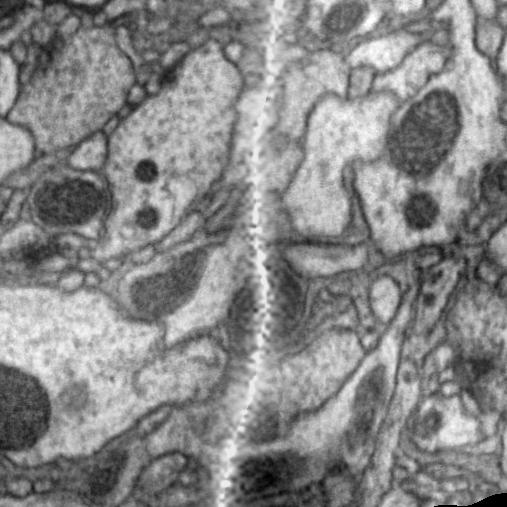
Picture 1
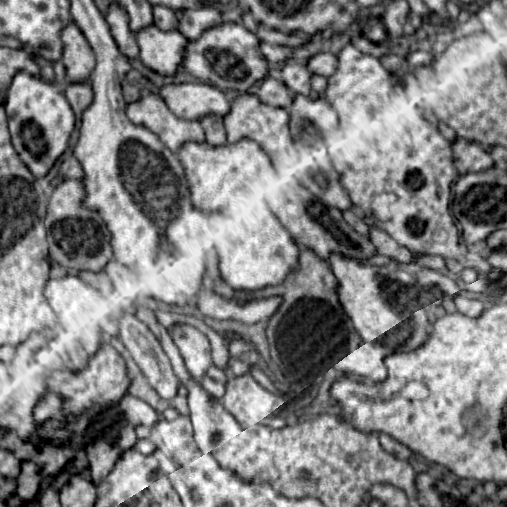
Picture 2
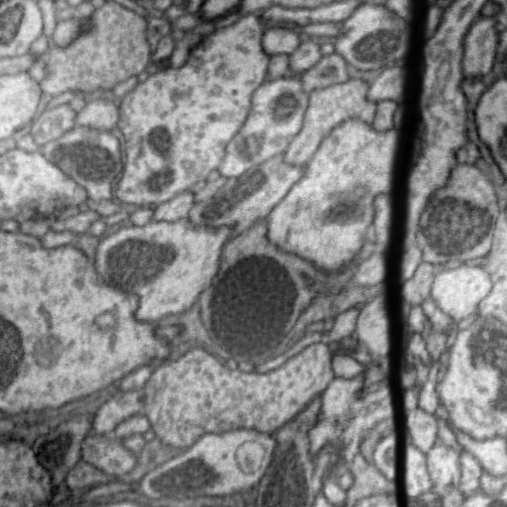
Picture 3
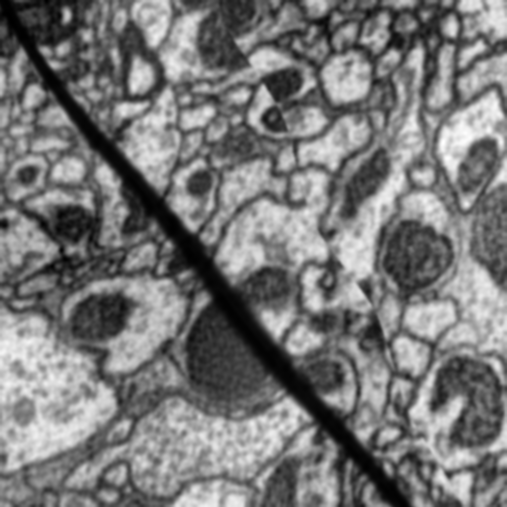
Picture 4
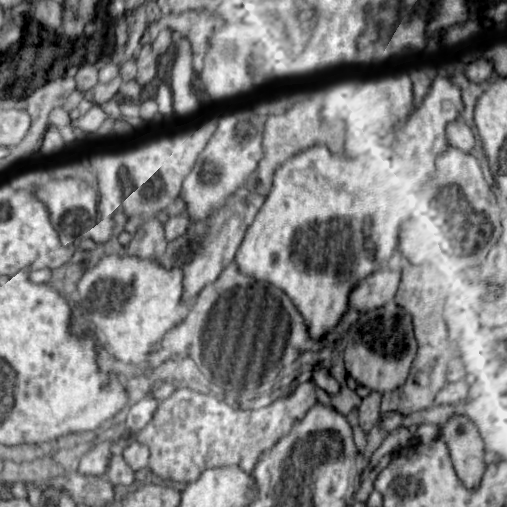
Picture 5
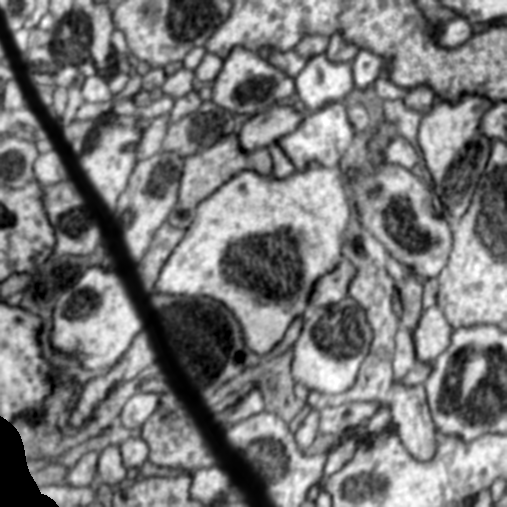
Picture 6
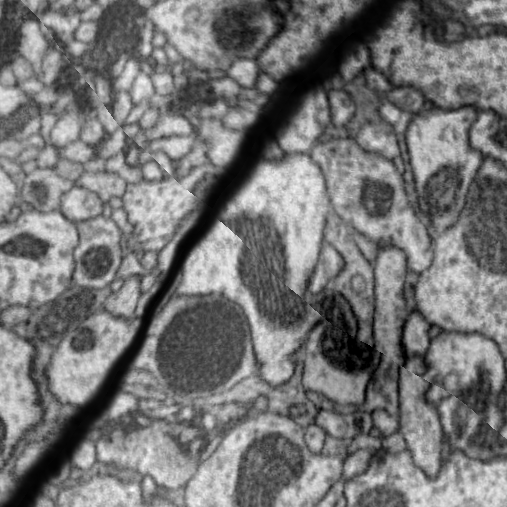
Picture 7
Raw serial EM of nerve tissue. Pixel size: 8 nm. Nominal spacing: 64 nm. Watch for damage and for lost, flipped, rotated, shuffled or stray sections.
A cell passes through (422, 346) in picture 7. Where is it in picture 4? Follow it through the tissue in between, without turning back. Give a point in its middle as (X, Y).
(413, 357)

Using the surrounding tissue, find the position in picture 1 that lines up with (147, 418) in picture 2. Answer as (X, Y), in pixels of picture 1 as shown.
(440, 361)

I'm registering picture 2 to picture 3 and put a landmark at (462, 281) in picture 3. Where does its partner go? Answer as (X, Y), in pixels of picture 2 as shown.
(76, 297)

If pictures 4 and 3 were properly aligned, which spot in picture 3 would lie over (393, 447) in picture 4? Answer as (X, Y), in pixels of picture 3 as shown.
(412, 385)

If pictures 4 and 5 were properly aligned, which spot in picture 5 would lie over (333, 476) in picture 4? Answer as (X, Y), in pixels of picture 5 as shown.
(346, 463)

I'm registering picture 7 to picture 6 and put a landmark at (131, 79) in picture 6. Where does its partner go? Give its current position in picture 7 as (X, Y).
(176, 78)

